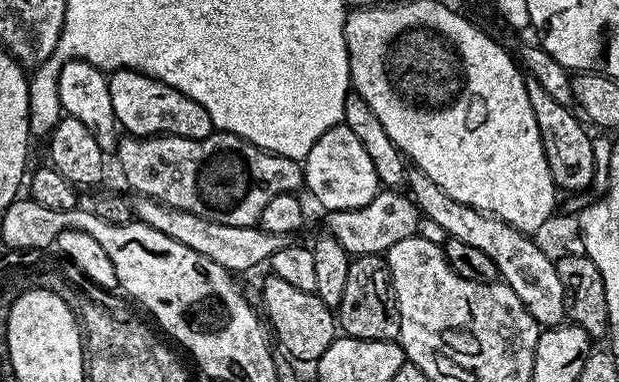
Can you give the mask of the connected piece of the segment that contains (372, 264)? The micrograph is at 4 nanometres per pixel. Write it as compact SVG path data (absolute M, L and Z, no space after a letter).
M378 253L356 256L349 267L349 280L337 310L337 325L346 336L370 341L398 341L401 331L399 308L391 286L391 272Z

